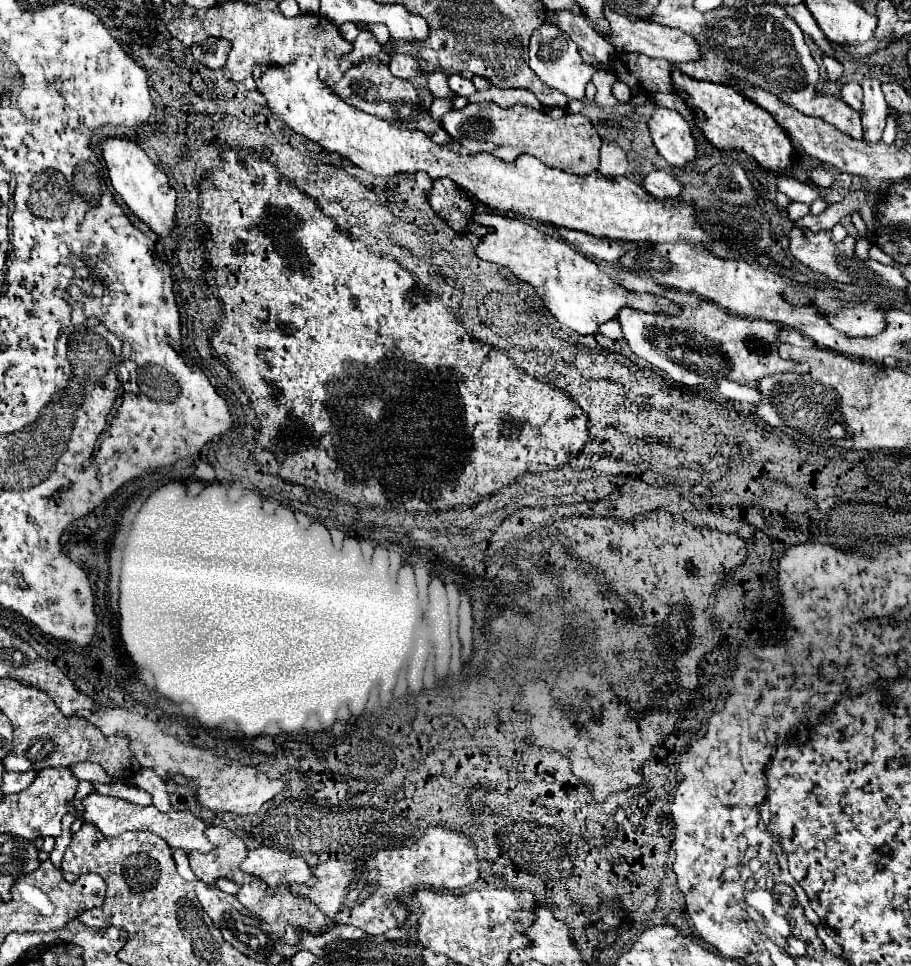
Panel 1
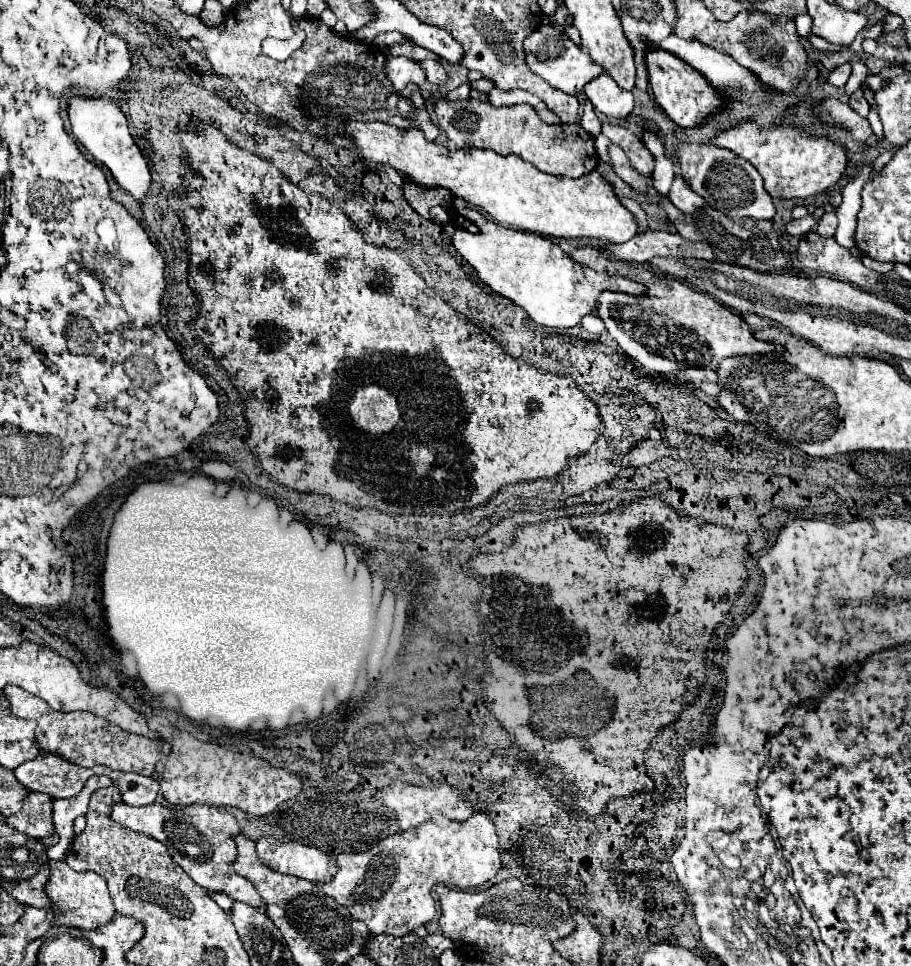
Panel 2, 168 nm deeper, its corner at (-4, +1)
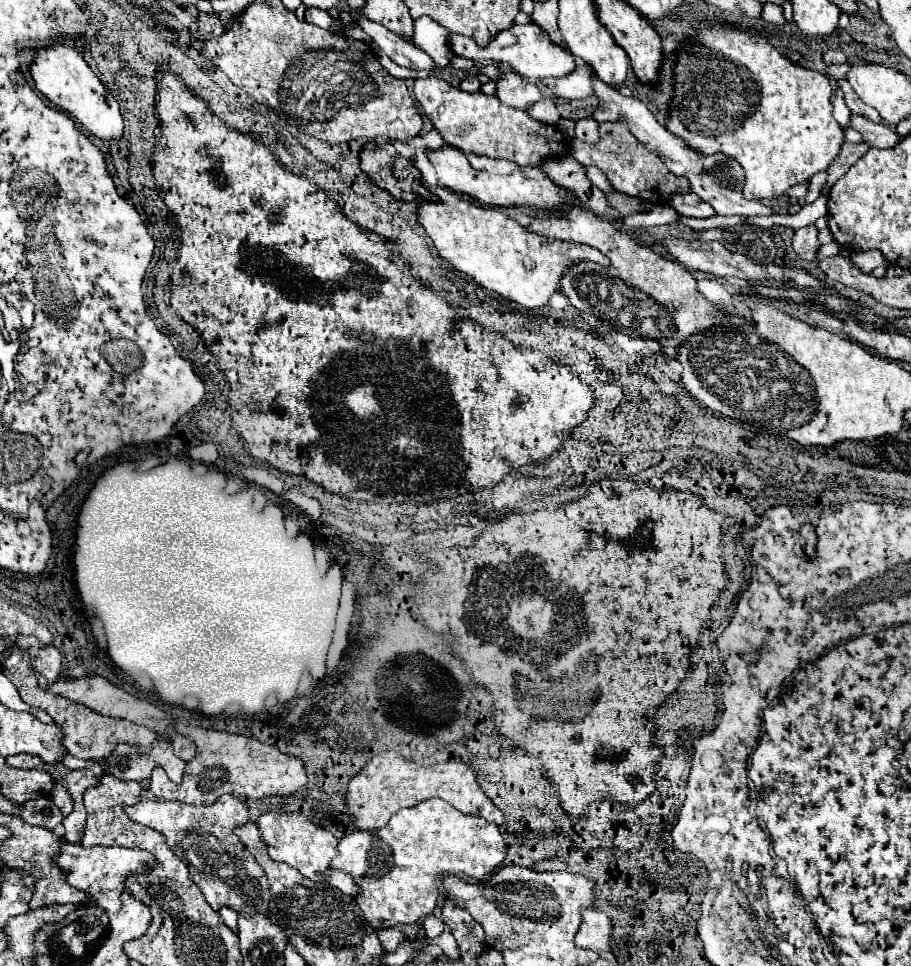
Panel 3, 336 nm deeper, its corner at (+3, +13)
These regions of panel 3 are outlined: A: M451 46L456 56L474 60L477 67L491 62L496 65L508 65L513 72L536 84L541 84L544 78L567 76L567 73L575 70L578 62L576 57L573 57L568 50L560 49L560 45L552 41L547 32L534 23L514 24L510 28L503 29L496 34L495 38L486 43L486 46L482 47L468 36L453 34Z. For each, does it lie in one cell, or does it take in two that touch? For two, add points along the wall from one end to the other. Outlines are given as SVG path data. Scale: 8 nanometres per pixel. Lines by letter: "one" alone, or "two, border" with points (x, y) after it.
A: one

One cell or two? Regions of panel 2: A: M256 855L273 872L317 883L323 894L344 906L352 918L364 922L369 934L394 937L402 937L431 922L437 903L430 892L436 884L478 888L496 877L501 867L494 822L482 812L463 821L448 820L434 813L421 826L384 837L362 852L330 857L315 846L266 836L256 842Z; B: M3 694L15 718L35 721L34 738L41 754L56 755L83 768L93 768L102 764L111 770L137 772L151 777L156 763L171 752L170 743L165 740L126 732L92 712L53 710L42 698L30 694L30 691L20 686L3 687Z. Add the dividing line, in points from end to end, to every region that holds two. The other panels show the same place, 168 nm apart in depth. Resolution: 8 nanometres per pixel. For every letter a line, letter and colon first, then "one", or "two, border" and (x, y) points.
A: two, border (333, 857), (332, 860), (336, 866), (334, 875), (329, 881), (316, 882)
B: one

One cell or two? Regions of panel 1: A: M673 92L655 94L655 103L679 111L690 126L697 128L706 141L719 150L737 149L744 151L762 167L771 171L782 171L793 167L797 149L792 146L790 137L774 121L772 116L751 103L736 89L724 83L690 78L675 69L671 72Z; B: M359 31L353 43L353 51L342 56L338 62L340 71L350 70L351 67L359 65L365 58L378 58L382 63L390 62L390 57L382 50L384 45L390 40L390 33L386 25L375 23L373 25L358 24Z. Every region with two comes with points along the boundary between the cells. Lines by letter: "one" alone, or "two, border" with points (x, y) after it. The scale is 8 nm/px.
A: two, border (672, 92), (683, 100), (693, 114), (694, 126)
B: two, border (359, 28), (366, 28), (380, 45)

